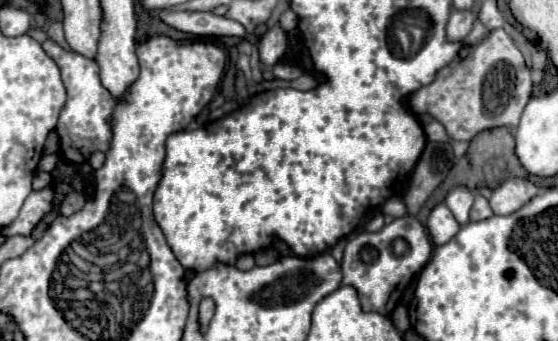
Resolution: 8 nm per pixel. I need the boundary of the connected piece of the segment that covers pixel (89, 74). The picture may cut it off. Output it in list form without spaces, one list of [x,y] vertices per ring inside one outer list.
[[[49,39],[43,43],[43,49],[57,63],[65,91],[67,91],[67,101],[59,113],[59,123],[57,123],[63,155],[69,161],[85,161],[95,151],[107,151],[111,141],[111,127],[107,119],[113,113],[115,101],[111,93],[99,81],[99,65],[93,59],[87,59],[79,53],[61,49],[55,41],[49,41]]]

